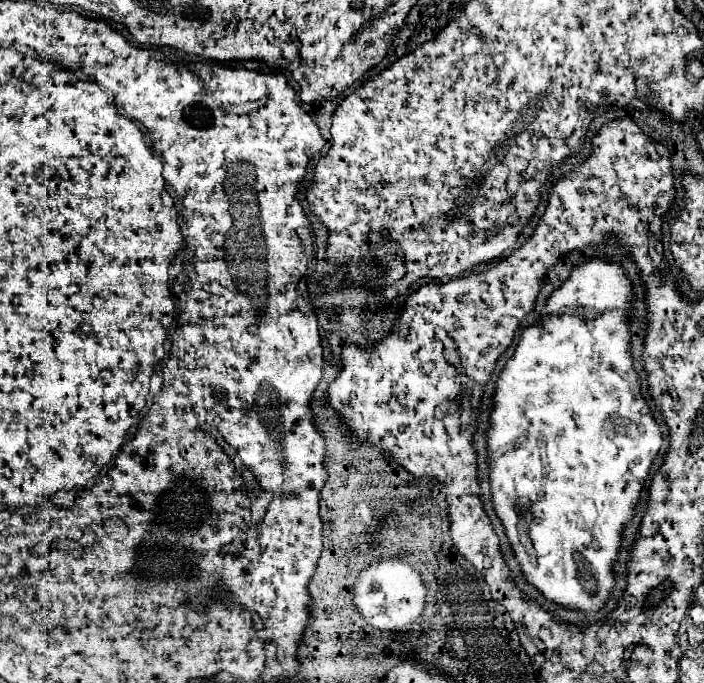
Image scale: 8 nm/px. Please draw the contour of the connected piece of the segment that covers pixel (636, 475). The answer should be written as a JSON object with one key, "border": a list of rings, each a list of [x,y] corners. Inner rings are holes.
{"border":[[[593,258],[593,260],[577,266],[573,270],[571,278],[551,294],[539,322],[535,322],[533,326],[523,330],[513,358],[507,360],[503,372],[499,374],[497,390],[495,390],[495,398],[493,398],[495,408],[491,414],[491,428],[487,432],[493,506],[495,506],[495,512],[505,526],[505,532],[511,540],[513,552],[515,552],[527,580],[537,590],[541,590],[545,594],[545,598],[549,598],[561,606],[573,608],[585,616],[599,614],[605,606],[605,600],[609,598],[609,592],[613,590],[615,578],[613,578],[611,566],[619,554],[621,532],[623,532],[627,520],[633,516],[633,506],[639,500],[641,488],[645,486],[645,482],[649,478],[649,468],[651,468],[655,456],[659,454],[659,448],[663,442],[661,428],[655,422],[649,406],[645,404],[645,400],[639,392],[639,376],[633,370],[633,356],[631,356],[631,346],[629,346],[631,336],[629,336],[629,324],[627,324],[631,300],[633,300],[631,282],[627,280],[621,266],[603,262],[599,258]]]}

